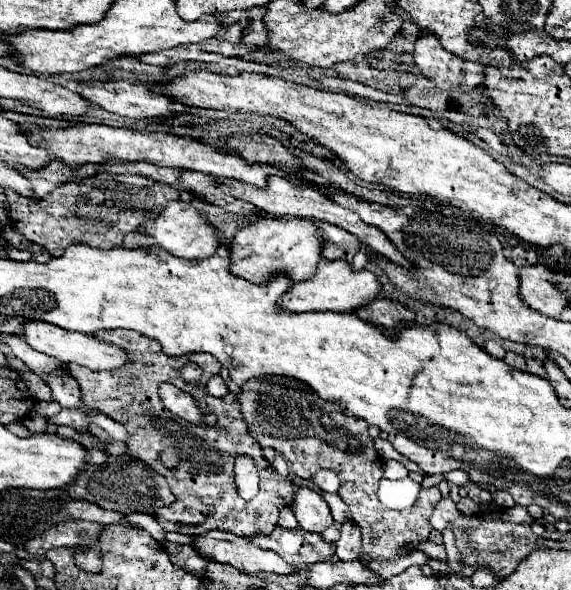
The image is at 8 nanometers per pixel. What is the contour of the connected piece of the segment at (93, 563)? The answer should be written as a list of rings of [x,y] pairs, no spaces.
[[[69,520],[59,522],[47,530],[47,538],[51,546],[67,546],[75,550],[75,564],[91,574],[99,574],[101,566],[101,546],[97,538],[101,536],[105,526],[85,520]]]

